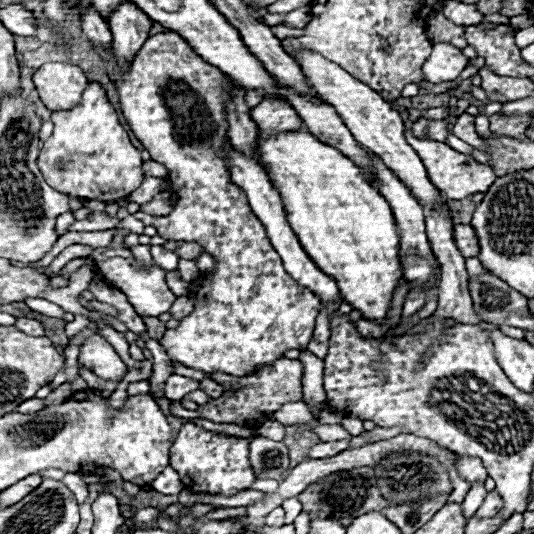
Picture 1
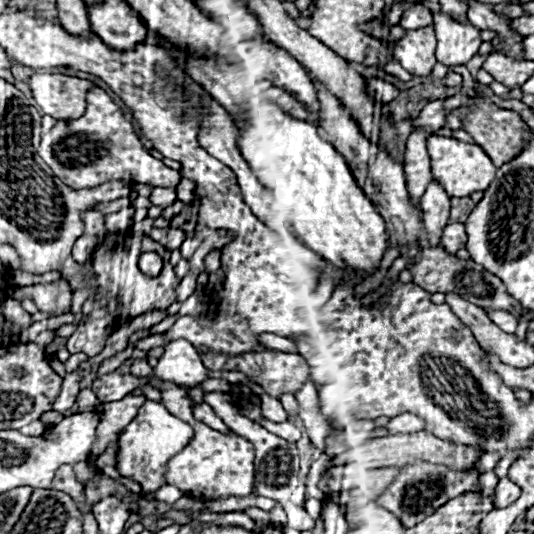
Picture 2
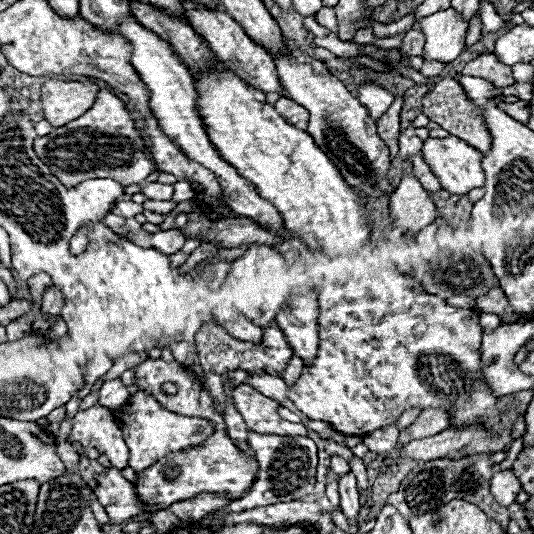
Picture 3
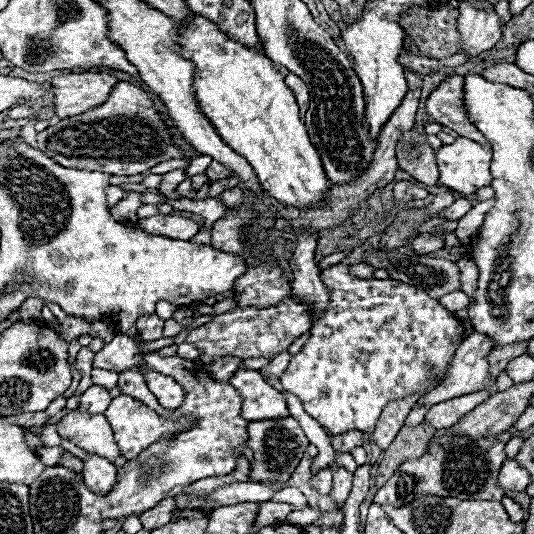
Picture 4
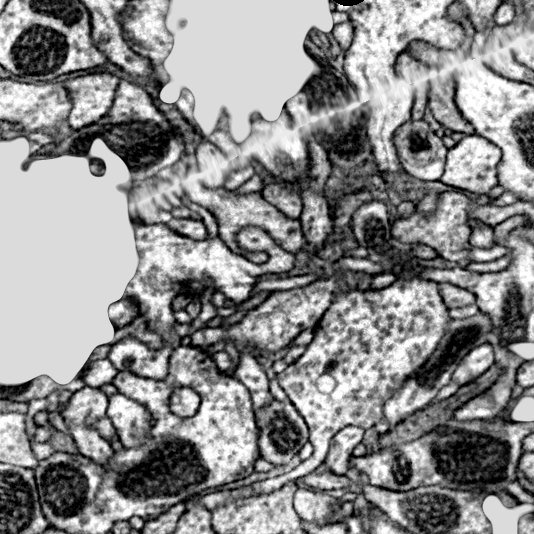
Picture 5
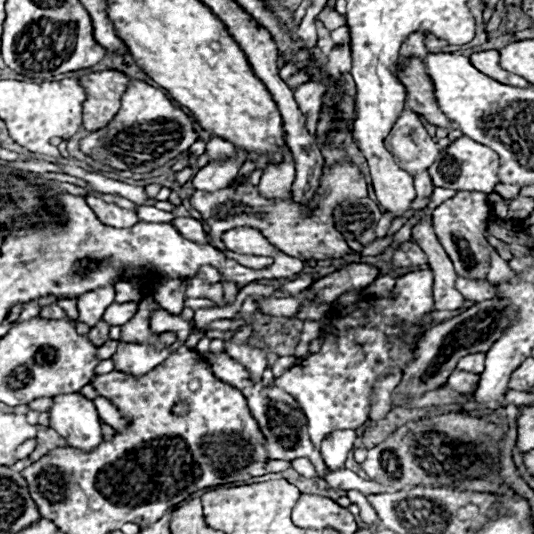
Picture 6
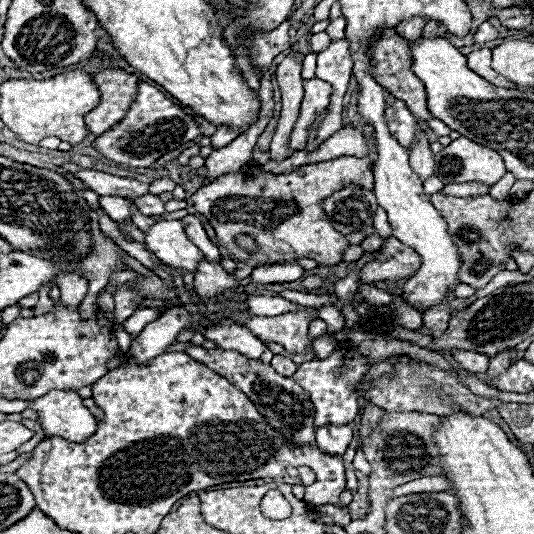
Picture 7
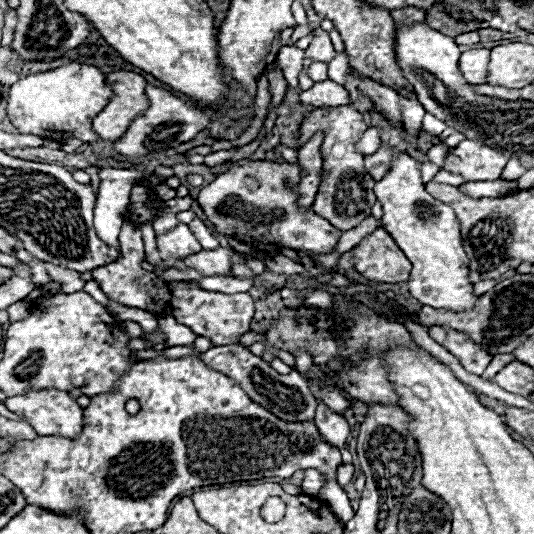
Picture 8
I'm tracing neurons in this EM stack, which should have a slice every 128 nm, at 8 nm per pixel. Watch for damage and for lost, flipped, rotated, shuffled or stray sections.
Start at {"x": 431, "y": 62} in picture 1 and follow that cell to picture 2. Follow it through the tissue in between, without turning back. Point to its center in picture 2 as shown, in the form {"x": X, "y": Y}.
{"x": 456, "y": 43}

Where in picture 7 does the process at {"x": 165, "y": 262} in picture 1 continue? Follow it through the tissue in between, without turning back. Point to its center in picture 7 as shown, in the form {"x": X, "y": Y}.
{"x": 195, "y": 231}

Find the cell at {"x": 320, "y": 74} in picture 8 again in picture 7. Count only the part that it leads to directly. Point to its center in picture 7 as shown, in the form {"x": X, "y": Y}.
{"x": 310, "y": 66}

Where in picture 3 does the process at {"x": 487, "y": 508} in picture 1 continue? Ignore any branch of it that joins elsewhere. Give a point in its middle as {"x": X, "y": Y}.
{"x": 503, "y": 487}

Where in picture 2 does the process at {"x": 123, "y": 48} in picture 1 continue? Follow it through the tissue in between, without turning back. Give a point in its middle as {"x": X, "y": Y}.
{"x": 116, "y": 24}

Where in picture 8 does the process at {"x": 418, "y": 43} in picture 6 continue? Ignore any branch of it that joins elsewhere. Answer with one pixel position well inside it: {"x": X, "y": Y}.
{"x": 403, "y": 17}

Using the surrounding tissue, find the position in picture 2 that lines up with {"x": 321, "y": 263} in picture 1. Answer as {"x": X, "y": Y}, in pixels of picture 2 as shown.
{"x": 319, "y": 257}

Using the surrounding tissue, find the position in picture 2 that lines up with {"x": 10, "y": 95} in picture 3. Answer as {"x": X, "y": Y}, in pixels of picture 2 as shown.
{"x": 11, "y": 93}

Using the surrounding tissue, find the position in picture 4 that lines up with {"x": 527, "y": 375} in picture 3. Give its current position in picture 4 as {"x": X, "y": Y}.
{"x": 517, "y": 376}

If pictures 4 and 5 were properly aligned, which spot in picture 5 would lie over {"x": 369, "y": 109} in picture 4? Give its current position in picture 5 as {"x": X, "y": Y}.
{"x": 378, "y": 110}

